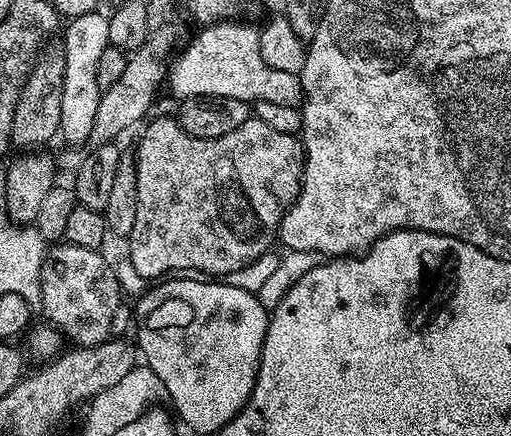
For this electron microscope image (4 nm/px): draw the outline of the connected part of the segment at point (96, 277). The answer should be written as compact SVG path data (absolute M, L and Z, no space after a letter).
M59 241L55 247L46 252L41 265L41 281L39 282L38 302L43 303L43 315L48 324L54 327L64 340L70 341L75 347L96 347L98 343L108 342L112 338L111 326L113 313L121 306L119 299L119 279L113 268L107 264L103 253L93 249L81 249L81 245L73 245Z

